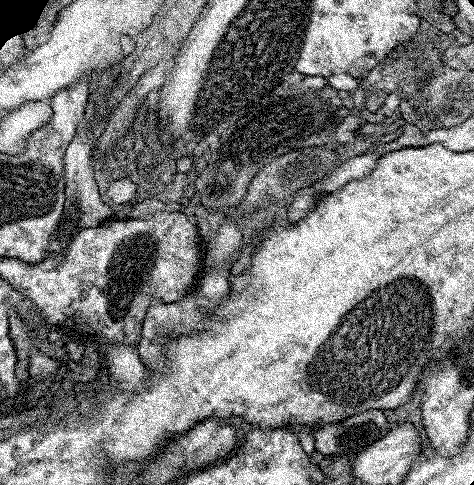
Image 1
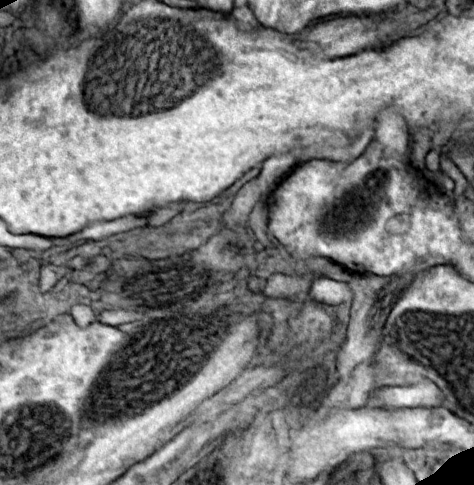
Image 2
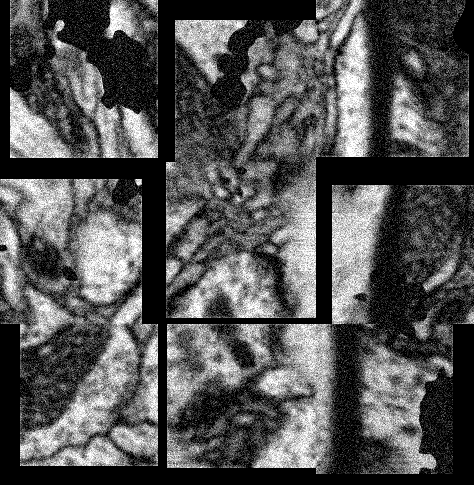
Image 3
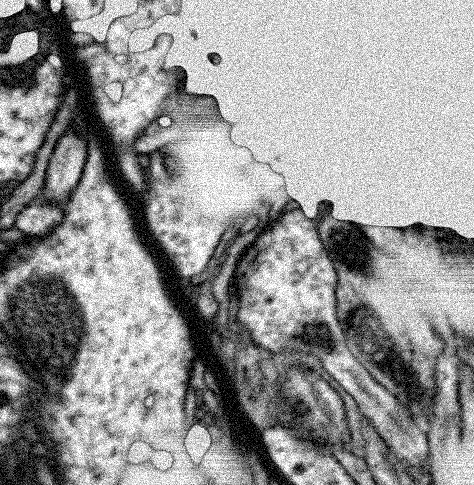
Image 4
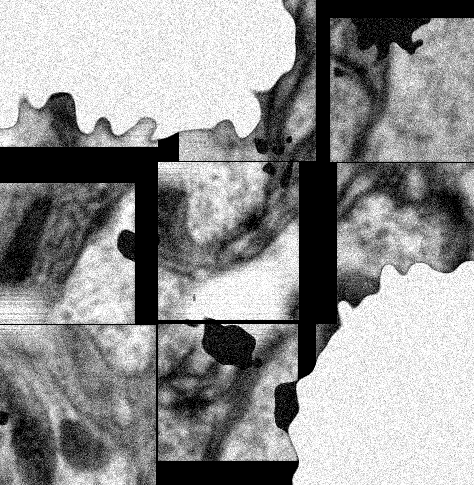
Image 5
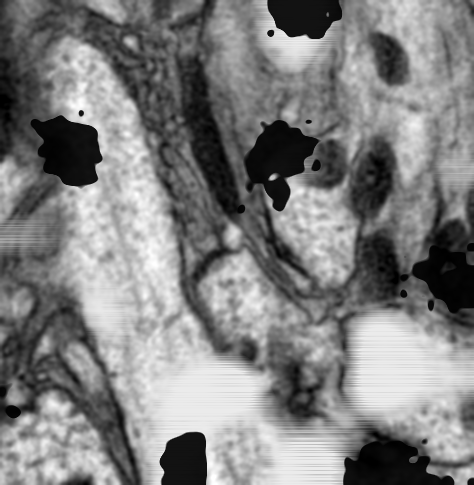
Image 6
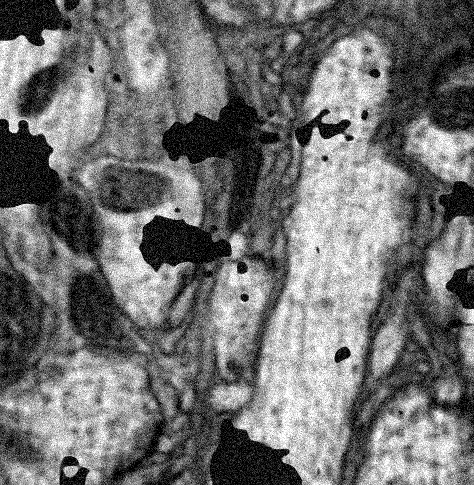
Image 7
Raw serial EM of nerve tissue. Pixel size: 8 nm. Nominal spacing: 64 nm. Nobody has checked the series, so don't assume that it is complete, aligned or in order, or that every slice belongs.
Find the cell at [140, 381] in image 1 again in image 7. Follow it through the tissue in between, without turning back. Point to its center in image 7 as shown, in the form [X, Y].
[222, 397]

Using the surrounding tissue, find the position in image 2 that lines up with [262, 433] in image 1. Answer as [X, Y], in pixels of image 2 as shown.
[286, 26]

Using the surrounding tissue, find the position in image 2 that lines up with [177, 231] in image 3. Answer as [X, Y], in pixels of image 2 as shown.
[284, 300]

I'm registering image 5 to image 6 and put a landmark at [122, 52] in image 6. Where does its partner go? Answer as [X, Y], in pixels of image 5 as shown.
[110, 194]

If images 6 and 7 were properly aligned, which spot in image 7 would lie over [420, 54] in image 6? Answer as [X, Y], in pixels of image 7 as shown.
[5, 87]

